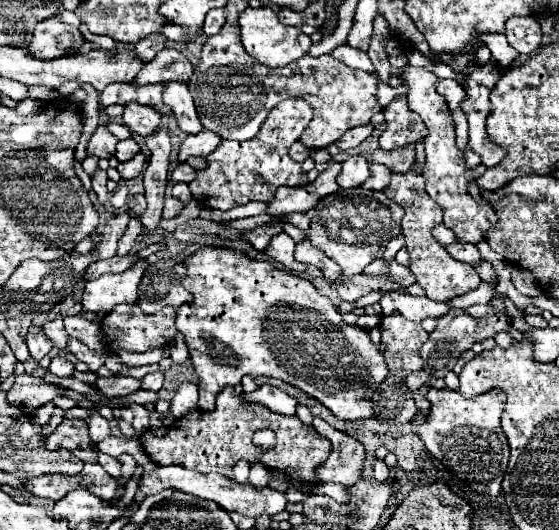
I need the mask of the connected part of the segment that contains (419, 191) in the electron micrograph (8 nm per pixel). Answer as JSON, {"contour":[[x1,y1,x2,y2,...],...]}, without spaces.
{"contour":[[414,168,406,174,392,174,390,186,384,190,384,194,398,202,404,210,406,216,402,218,402,234,406,238,406,250,410,254,410,270,416,276,416,282,426,290,426,296,436,302,448,302,456,296,462,296,470,290,476,290,480,286,480,278,476,270,470,264,458,264,430,234,432,226,440,224,440,206,426,194,424,190,424,178,422,174,414,174]]}

